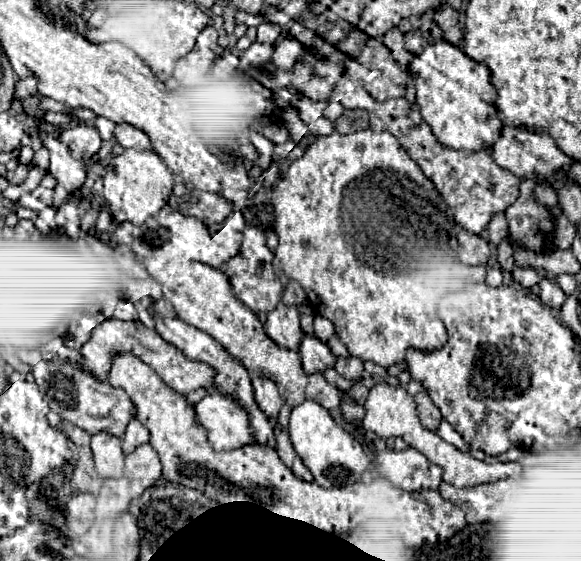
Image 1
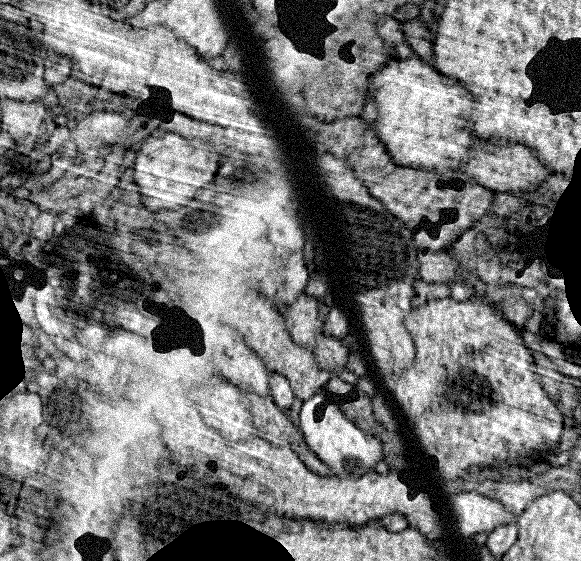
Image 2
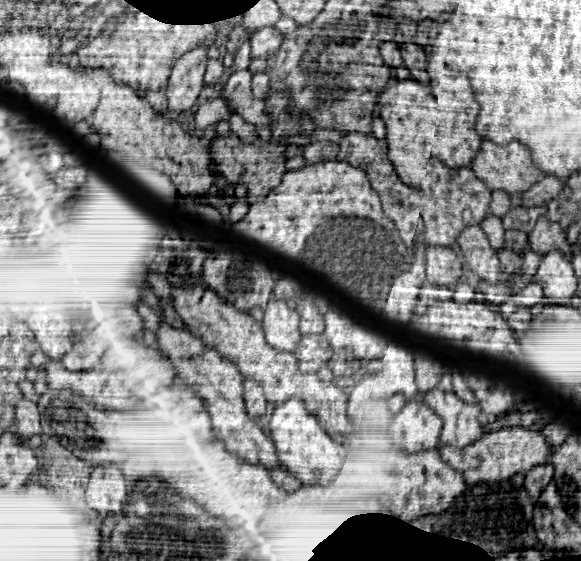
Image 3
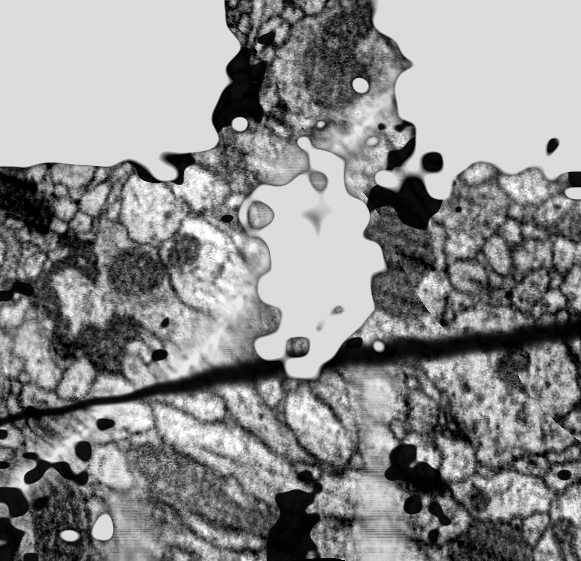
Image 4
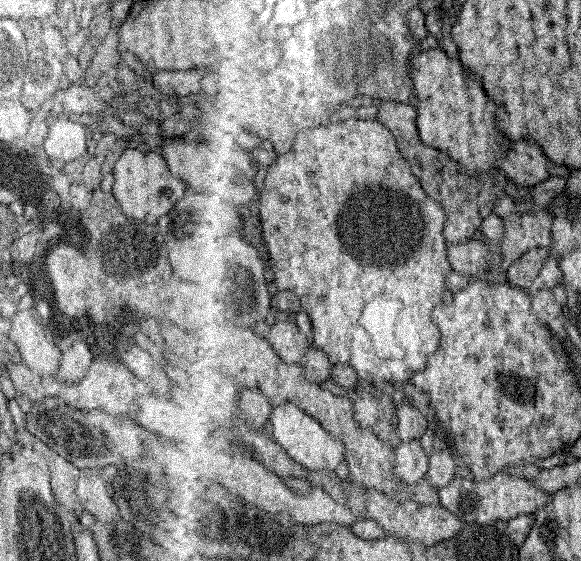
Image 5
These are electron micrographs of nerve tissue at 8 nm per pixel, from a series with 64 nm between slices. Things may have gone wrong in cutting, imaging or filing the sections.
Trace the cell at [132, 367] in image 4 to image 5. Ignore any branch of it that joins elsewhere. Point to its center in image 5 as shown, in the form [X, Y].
[142, 364]

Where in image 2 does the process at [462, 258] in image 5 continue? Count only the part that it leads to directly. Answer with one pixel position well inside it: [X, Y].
[438, 268]

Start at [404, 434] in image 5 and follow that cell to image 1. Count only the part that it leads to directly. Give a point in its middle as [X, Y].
[430, 416]

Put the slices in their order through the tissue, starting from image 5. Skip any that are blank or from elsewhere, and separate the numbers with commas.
5, 4, 3, 2, 1

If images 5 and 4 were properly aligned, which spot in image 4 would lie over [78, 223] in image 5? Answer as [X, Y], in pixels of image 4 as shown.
[84, 247]

